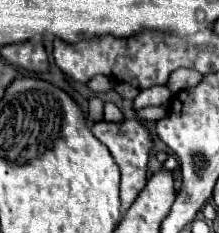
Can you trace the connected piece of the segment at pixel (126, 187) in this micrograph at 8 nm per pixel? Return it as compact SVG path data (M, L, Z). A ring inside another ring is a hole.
M105 120L95 122L91 126L91 132L95 134L97 140L101 140L109 148L113 160L117 162L121 170L121 208L127 210L147 182L147 160L149 160L149 150L151 150L151 134L137 120L125 120L121 124L111 124Z

